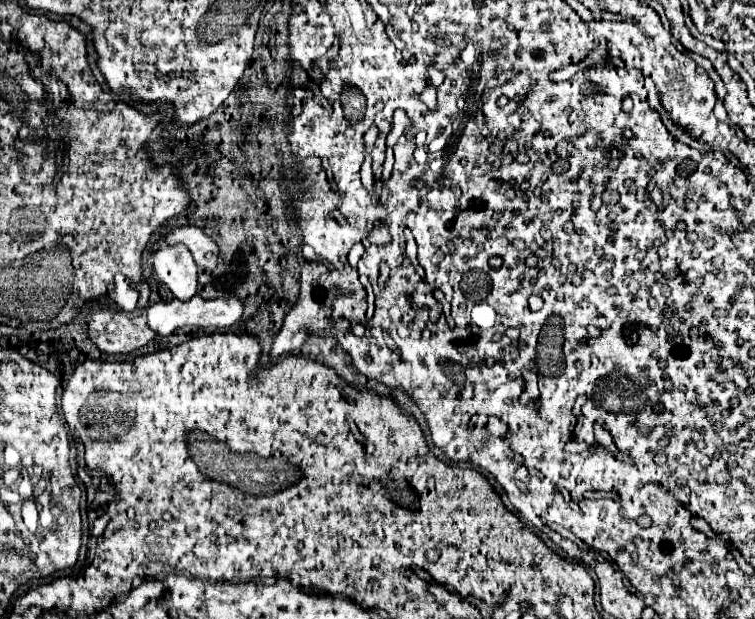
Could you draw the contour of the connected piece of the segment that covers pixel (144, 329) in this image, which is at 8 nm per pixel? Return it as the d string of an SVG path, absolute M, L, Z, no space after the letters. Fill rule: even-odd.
M99 307L87 319L89 339L107 355L127 355L155 339L145 315L113 313L107 307Z

